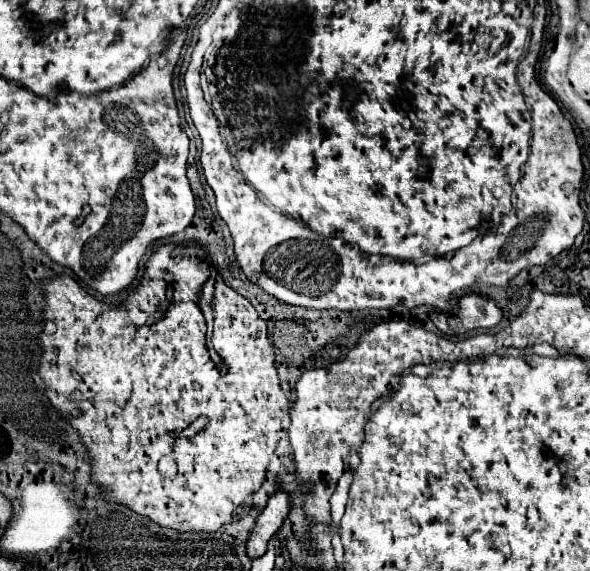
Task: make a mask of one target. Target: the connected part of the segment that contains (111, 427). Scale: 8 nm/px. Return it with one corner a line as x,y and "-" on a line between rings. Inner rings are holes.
169,243
150,256
140,287
116,309
96,301
68,275
55,274
44,281
46,317
56,325
56,333
44,335
40,341
44,347
40,373
48,383
48,397
56,407
62,407
62,411
80,411
82,417
70,421
80,431
90,451
92,479
102,485
110,501
124,503
132,511
148,515
154,523
176,531
216,531
234,519
238,507
248,507
252,503
252,493
262,485
264,471
280,439
282,413
288,403
276,375
266,321
258,317
248,299
224,285
218,277
212,299
214,349
228,365
228,373
221,375
206,351
206,321
198,309
200,287
210,275
208,265
196,257
172,257
174,247
-
168,272
174,290
170,307
166,296
-
200,415
208,419
200,433
190,439
176,435
-
162,455
172,455
176,459
178,475
172,481
160,477
156,471
156,463

